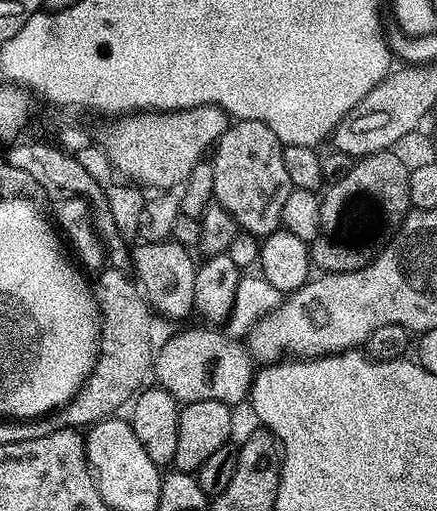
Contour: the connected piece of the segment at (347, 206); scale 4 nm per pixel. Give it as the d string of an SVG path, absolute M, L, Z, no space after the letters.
M391 149L361 156L340 181L329 184L320 199L321 233L310 247L313 264L334 274L369 263L409 214L409 176L410 170Z

